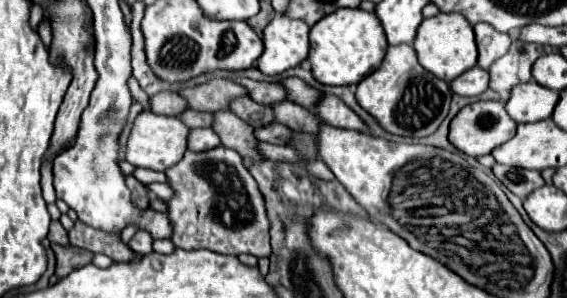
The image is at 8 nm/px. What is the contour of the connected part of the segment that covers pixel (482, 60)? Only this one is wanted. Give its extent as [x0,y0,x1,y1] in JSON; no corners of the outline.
[473,23,513,69]

